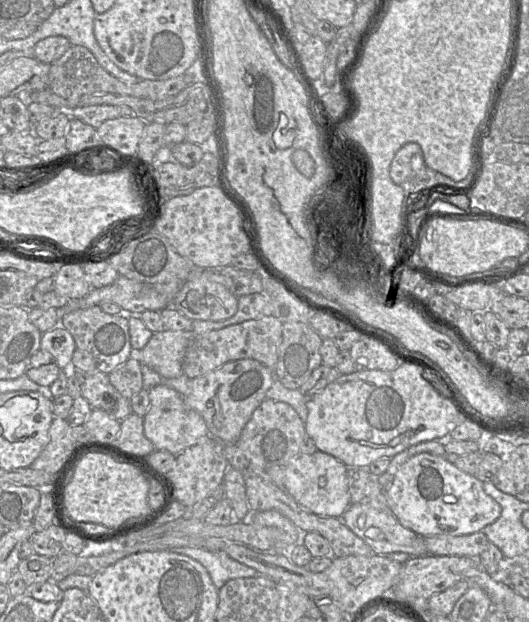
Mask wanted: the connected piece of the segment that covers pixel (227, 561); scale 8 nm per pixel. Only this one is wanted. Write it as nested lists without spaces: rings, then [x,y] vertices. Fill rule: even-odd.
[[[178,547],[168,551],[185,555],[201,563],[208,571],[218,590],[232,579],[252,578],[259,575],[256,570],[232,559],[225,552]]]

